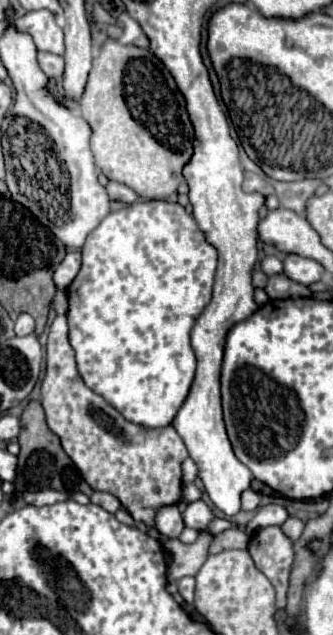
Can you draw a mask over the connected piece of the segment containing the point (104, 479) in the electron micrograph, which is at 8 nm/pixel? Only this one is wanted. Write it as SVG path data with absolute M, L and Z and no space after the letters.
M54 319L48 333L46 347L46 377L42 381L42 407L46 411L48 427L60 437L66 455L80 469L84 481L96 491L108 491L120 499L120 503L134 515L134 519L154 525L154 513L162 505L178 503L182 497L182 461L188 457L184 441L176 433L172 425L162 429L148 429L142 425L134 425L126 421L112 405L108 405L102 397L98 397L90 387L84 385L74 359L74 349L68 339L68 323L66 319Z

